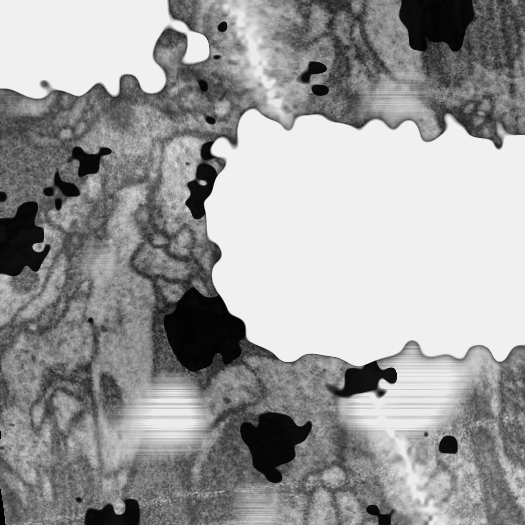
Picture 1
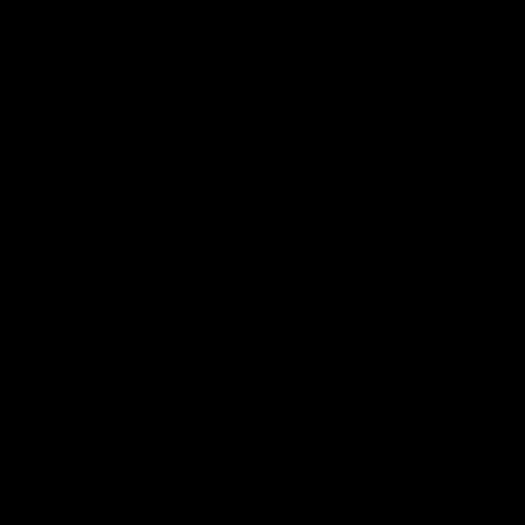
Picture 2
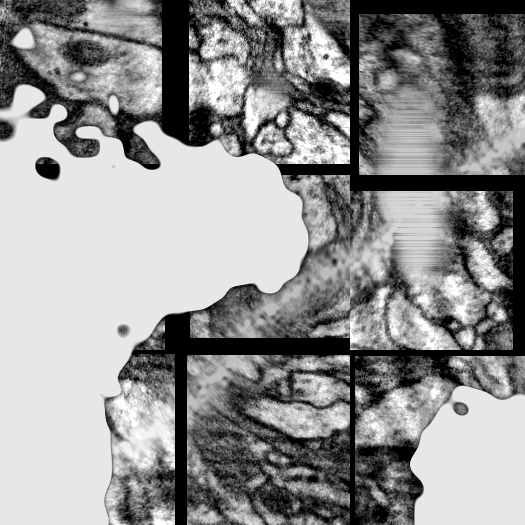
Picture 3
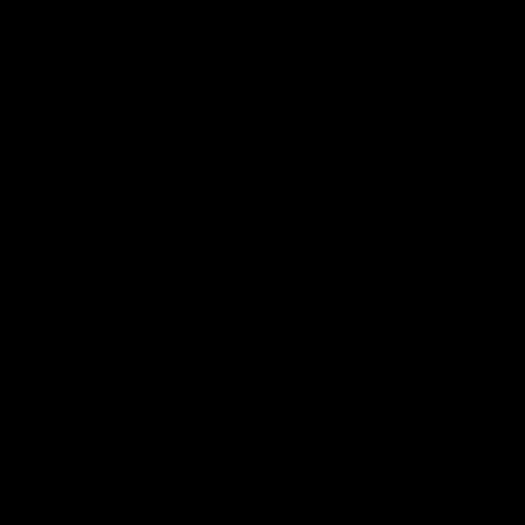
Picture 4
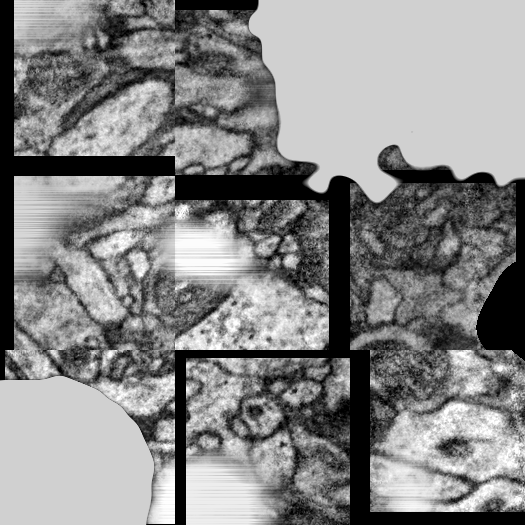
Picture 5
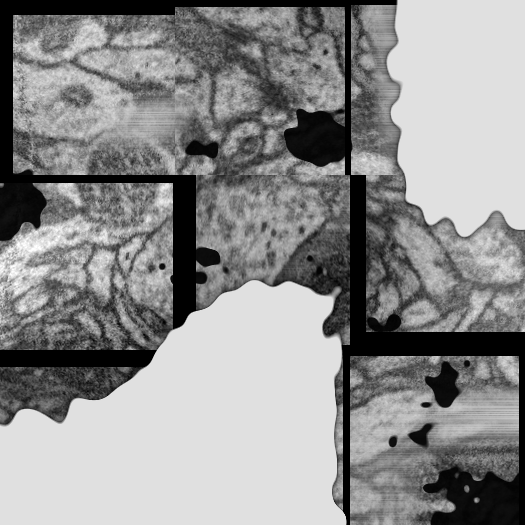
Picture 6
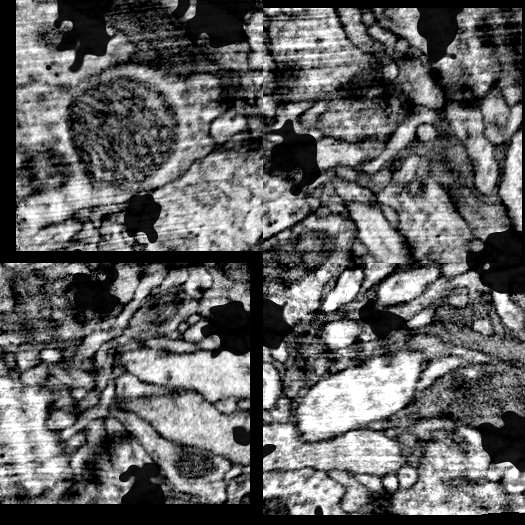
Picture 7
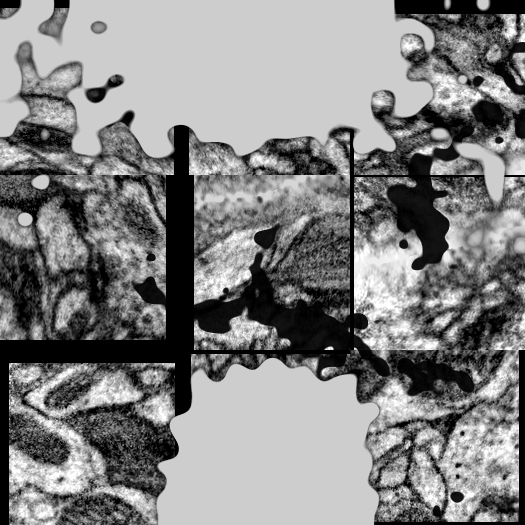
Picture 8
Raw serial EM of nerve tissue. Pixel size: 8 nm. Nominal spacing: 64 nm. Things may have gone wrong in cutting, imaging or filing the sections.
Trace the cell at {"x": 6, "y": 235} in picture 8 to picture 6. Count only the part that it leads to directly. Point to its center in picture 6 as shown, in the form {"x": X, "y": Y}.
{"x": 147, "y": 66}

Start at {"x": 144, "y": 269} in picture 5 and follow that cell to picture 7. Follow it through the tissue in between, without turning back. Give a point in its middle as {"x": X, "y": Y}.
{"x": 348, "y": 286}

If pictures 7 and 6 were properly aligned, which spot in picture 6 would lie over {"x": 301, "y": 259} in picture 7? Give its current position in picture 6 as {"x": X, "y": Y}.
{"x": 340, "y": 271}

